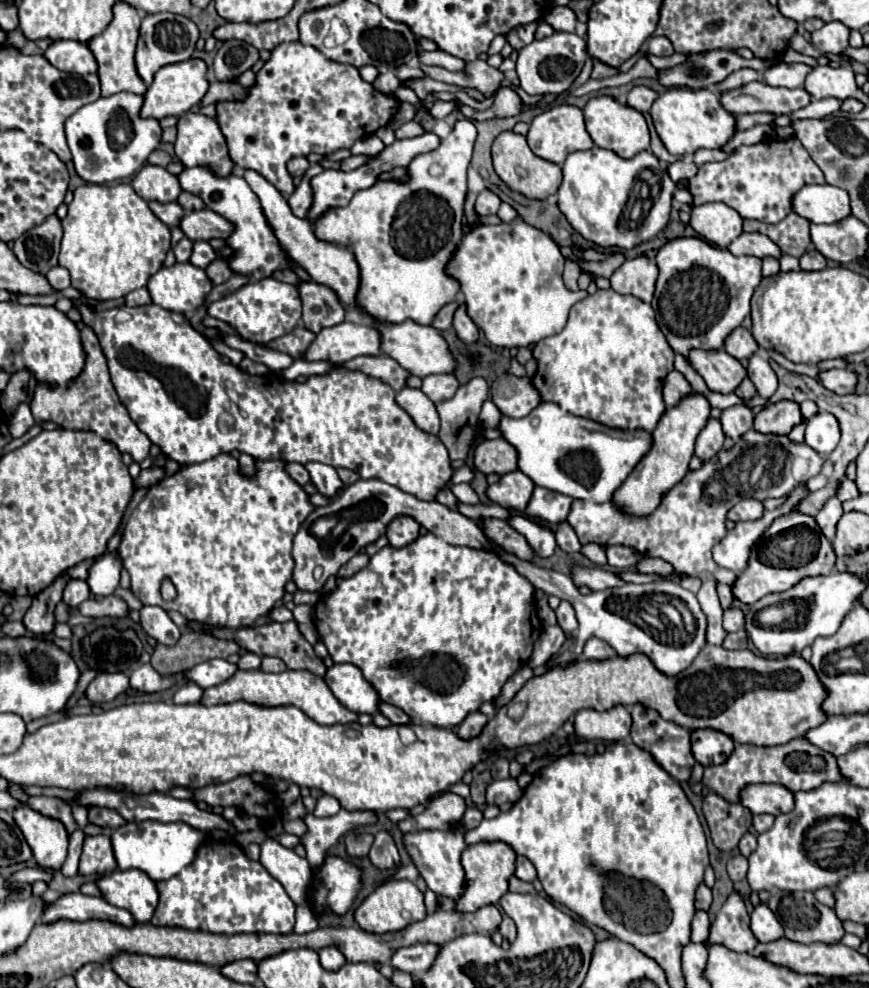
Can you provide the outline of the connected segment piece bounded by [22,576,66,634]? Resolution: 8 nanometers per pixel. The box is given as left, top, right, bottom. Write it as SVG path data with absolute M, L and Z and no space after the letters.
M60 576L48 588L44 588L40 594L34 596L34 602L32 602L30 610L26 612L26 616L22 620L28 632L32 632L32 634L54 632L54 626L56 626L54 610L56 610L56 604L62 600L64 584L66 584L66 578Z

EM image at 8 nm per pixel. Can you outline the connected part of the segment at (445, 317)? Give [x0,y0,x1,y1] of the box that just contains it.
[432,302,458,330]

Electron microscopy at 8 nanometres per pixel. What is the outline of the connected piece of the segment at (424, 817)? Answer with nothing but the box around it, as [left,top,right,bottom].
[398,792,466,832]

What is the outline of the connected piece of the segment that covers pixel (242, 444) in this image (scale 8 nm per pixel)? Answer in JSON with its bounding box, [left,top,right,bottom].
[78,304,452,500]

